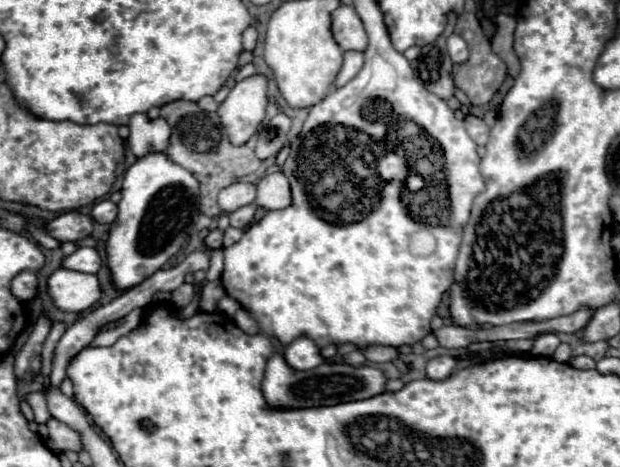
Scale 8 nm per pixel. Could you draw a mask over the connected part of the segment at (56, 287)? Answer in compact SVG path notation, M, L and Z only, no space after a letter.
M59 268L47 280L49 296L61 312L87 310L101 298L99 280L93 274Z

